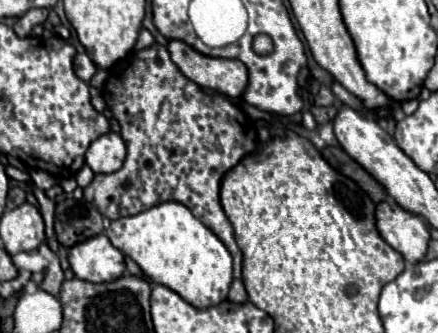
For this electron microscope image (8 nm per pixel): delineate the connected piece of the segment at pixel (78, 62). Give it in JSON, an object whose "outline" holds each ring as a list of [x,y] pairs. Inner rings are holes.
{"outline":[[[77,54],[75,60],[73,60],[73,64],[75,64],[77,76],[79,76],[81,80],[85,80],[85,82],[89,82],[89,80],[95,76],[95,72],[97,72],[95,62],[93,62],[87,54]]]}

